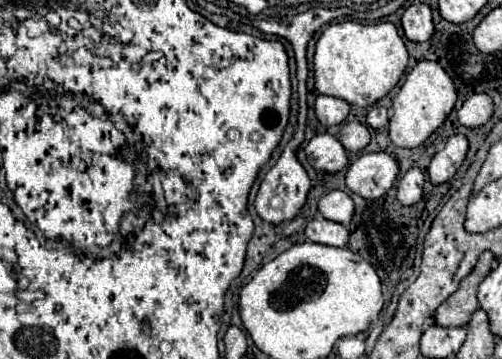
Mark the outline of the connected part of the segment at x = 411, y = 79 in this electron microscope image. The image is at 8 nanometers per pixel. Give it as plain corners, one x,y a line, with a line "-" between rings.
419,61
407,75
403,87
393,99
393,115
389,121
389,137
399,147
419,147
437,127
443,125
457,101
457,93
449,75
435,61

